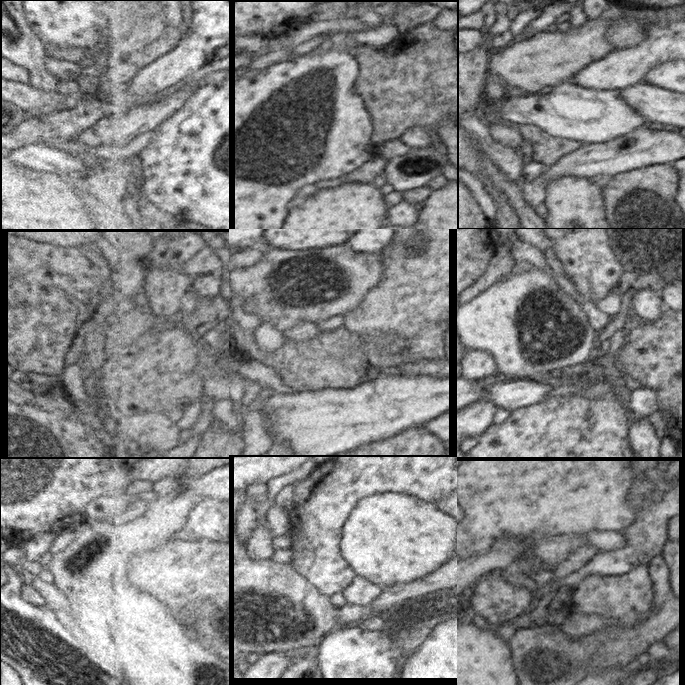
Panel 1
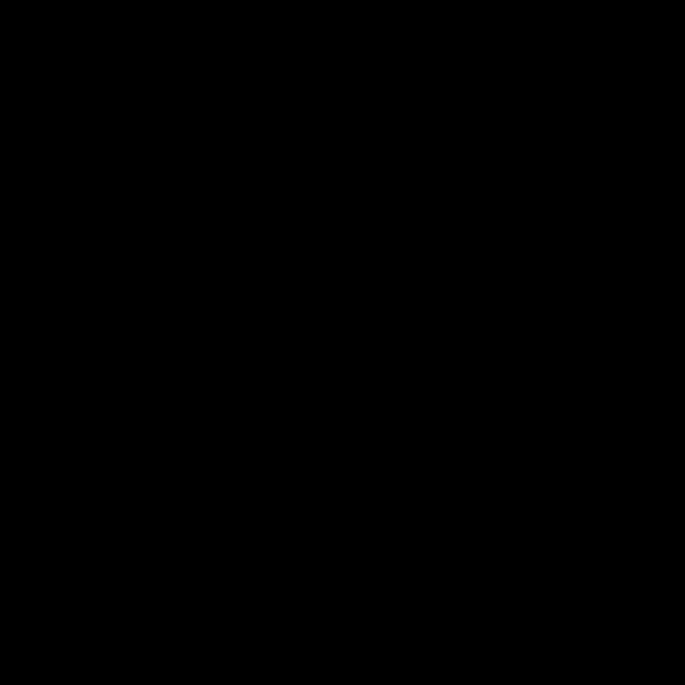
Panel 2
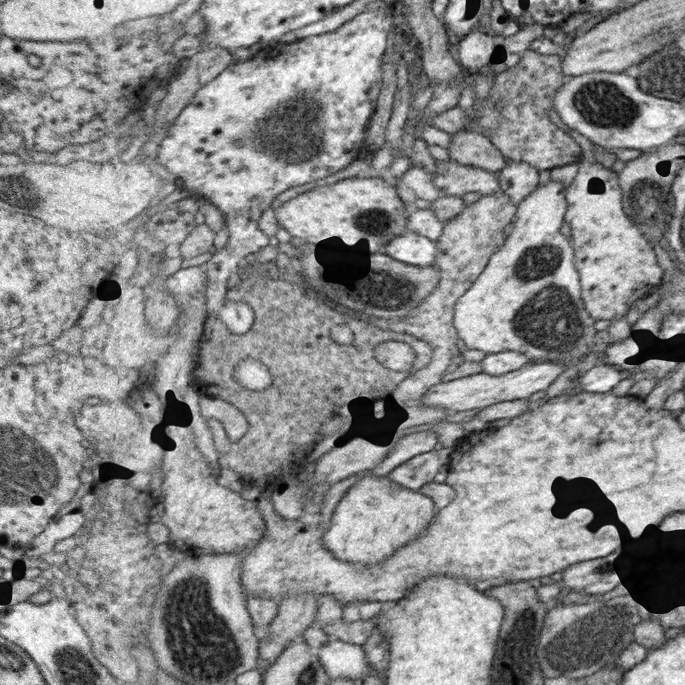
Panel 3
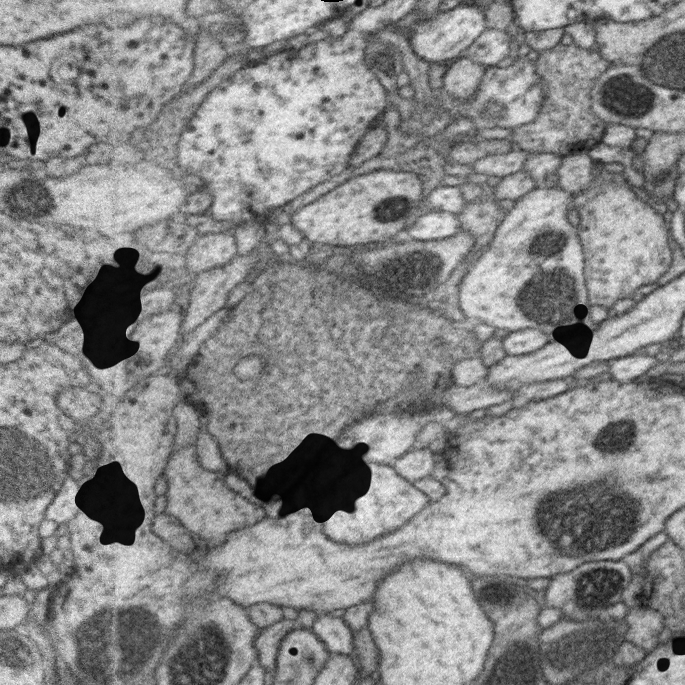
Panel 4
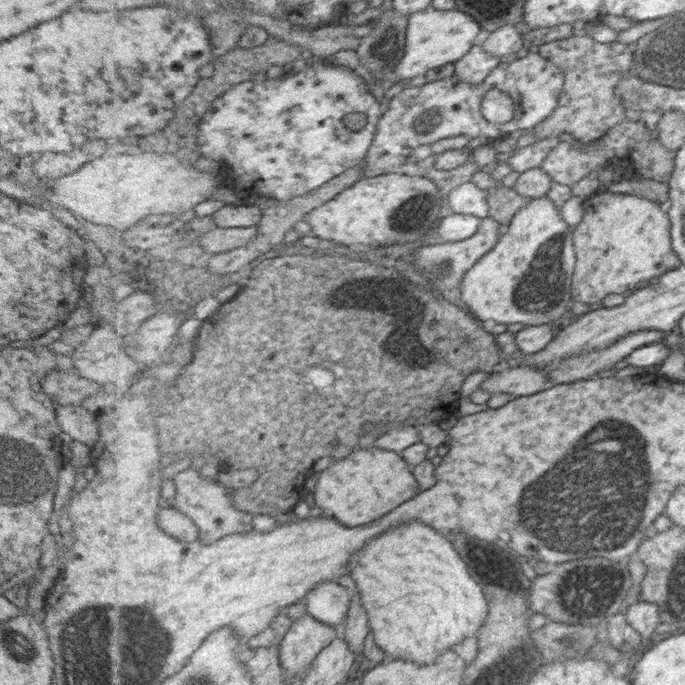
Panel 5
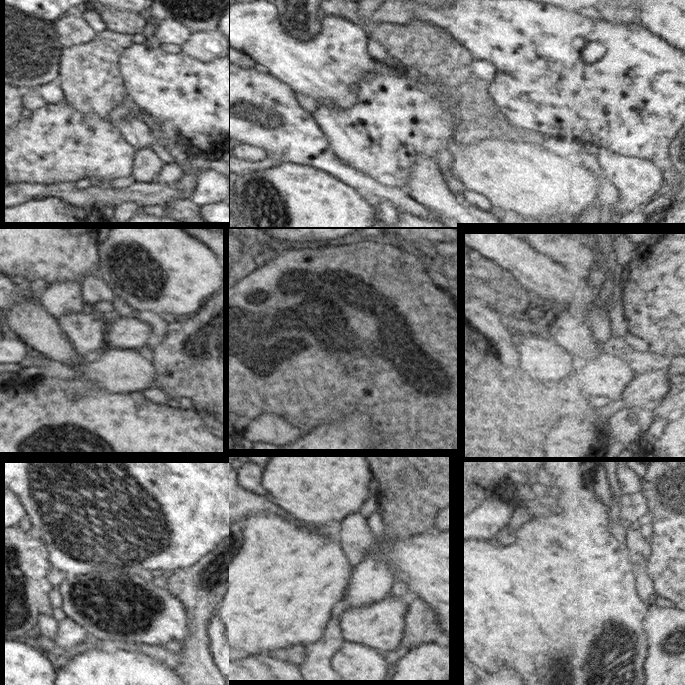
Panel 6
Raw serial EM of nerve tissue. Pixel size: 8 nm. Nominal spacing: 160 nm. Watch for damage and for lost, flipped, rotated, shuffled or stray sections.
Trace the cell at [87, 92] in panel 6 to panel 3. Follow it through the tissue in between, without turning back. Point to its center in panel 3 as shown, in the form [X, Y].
[526, 133]

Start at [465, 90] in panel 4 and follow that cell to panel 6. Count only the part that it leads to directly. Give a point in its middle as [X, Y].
[204, 46]

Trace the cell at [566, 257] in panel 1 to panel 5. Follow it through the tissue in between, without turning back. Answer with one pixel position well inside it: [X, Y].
[622, 241]

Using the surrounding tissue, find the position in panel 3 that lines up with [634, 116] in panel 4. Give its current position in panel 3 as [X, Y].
[623, 125]

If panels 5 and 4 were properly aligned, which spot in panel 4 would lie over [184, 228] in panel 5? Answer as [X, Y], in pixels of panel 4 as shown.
[183, 233]

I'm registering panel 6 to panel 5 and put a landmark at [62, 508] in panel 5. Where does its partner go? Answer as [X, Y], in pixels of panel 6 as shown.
[630, 514]

